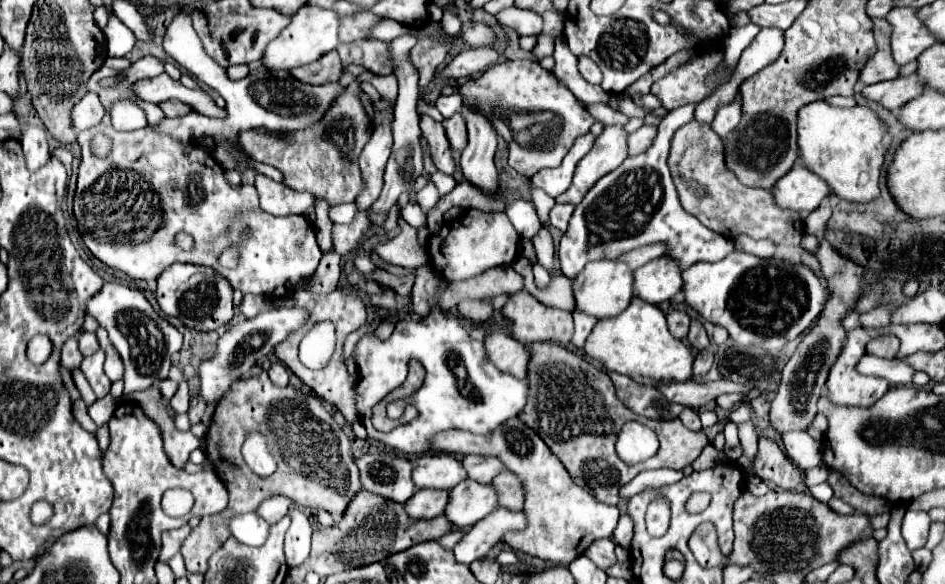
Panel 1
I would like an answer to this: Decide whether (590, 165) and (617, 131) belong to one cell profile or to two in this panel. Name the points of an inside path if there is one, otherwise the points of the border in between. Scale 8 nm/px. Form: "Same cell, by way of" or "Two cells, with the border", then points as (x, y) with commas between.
Same cell, by way of (610, 151)

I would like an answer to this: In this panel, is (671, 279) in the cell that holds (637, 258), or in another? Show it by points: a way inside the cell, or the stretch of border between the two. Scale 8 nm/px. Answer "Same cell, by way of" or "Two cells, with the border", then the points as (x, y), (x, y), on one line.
Two cells, with the border (634, 271), (648, 264), (651, 260), (665, 255)

